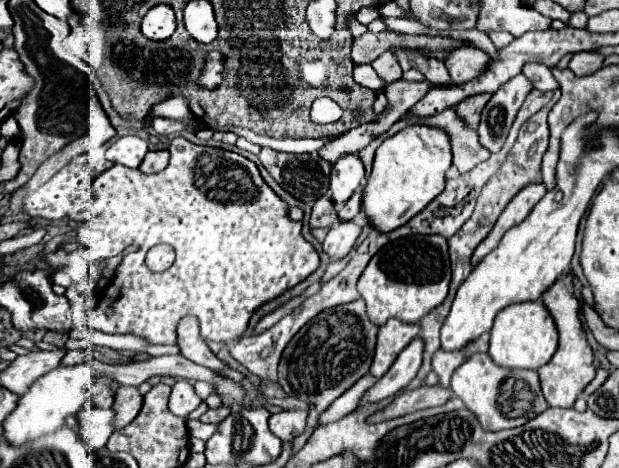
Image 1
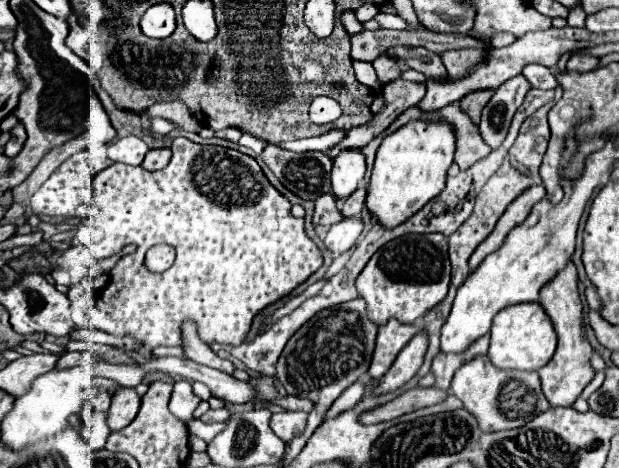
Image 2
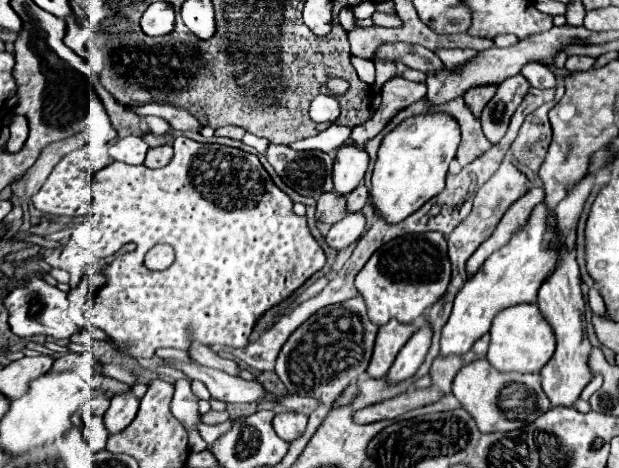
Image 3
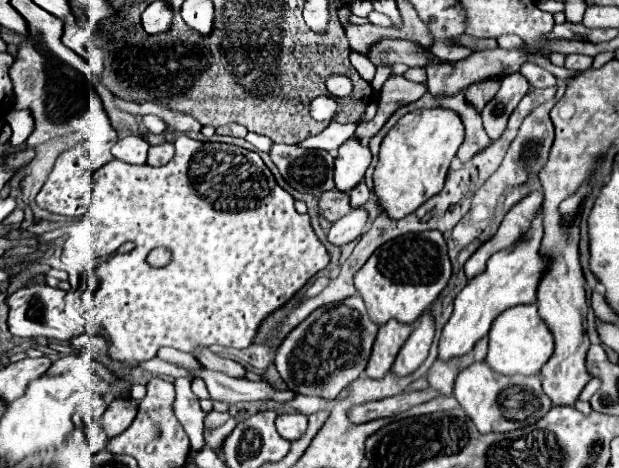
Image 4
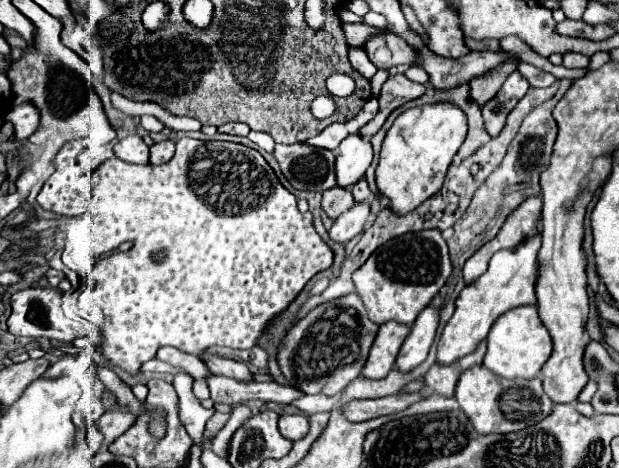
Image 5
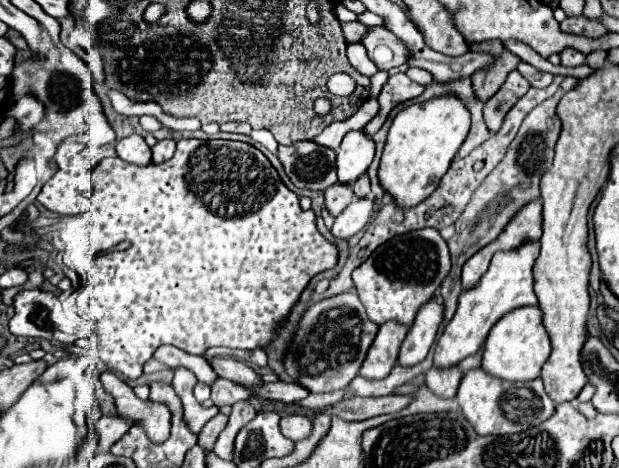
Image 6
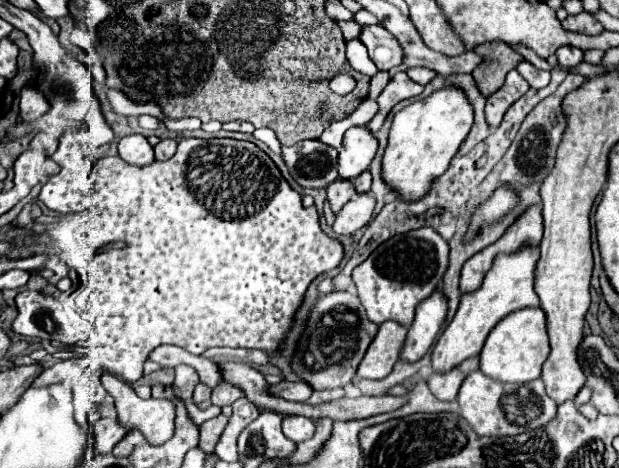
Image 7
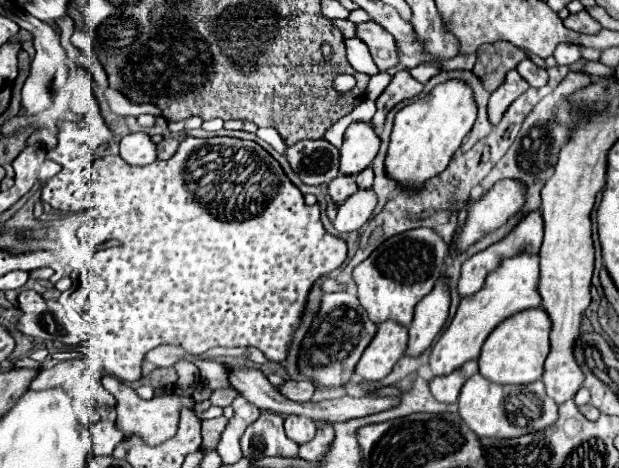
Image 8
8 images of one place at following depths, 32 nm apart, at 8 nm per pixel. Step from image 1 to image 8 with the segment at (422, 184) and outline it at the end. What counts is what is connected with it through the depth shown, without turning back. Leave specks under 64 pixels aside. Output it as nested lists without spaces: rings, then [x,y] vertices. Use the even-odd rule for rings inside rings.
[[[450,78],[438,84],[428,96],[404,106],[396,118],[390,136],[386,172],[398,184],[408,188],[422,186],[428,178],[444,172],[454,152],[460,148],[476,120],[476,102],[472,86],[462,78]]]

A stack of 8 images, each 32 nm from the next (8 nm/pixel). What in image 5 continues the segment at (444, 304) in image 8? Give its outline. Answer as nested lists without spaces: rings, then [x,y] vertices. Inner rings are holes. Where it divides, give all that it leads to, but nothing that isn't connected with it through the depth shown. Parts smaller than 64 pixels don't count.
[[[432,302],[418,314],[416,322],[412,324],[412,330],[404,340],[398,360],[394,364],[398,370],[408,372],[426,360],[428,350],[436,336],[438,322],[440,322],[440,308],[436,308],[436,304]]]

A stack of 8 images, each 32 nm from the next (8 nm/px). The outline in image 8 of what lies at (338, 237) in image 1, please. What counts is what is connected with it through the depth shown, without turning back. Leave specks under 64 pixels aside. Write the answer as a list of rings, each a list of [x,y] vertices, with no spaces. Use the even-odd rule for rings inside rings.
[[[372,188],[358,190],[354,196],[350,196],[338,208],[338,216],[334,220],[334,228],[338,232],[358,230],[358,228],[362,228],[368,222],[368,218],[372,216],[374,208],[376,208],[376,194],[372,192]]]

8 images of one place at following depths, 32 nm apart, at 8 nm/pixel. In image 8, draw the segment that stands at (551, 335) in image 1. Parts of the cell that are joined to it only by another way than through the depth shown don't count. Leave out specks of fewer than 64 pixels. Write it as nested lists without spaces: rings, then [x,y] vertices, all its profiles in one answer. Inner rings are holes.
[[[540,308],[522,310],[518,316],[510,316],[510,320],[504,320],[504,324],[484,342],[478,358],[480,374],[494,384],[530,384],[540,380],[544,374],[544,360],[550,352],[550,330],[552,320]]]

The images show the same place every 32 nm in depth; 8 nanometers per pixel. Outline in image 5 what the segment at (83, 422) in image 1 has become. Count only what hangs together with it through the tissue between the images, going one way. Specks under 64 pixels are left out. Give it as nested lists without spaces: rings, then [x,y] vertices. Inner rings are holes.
[[[92,424],[92,426],[88,426],[88,432],[86,432],[86,440],[88,440],[88,446],[90,446],[90,450],[94,450],[94,452],[98,452],[100,450],[100,442],[102,442],[102,434],[98,432],[98,428]]]

